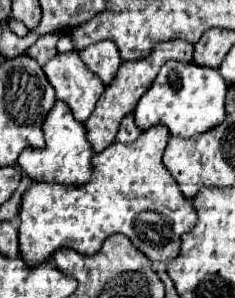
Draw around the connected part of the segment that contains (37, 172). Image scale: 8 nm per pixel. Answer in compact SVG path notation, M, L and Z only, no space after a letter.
M56 102L52 110L48 112L44 124L42 124L46 146L42 150L24 150L18 156L18 166L22 172L34 180L34 182L56 182L62 186L82 186L84 182L90 182L90 160L92 160L92 148L86 140L86 128L74 116L70 110L66 110L66 104Z

